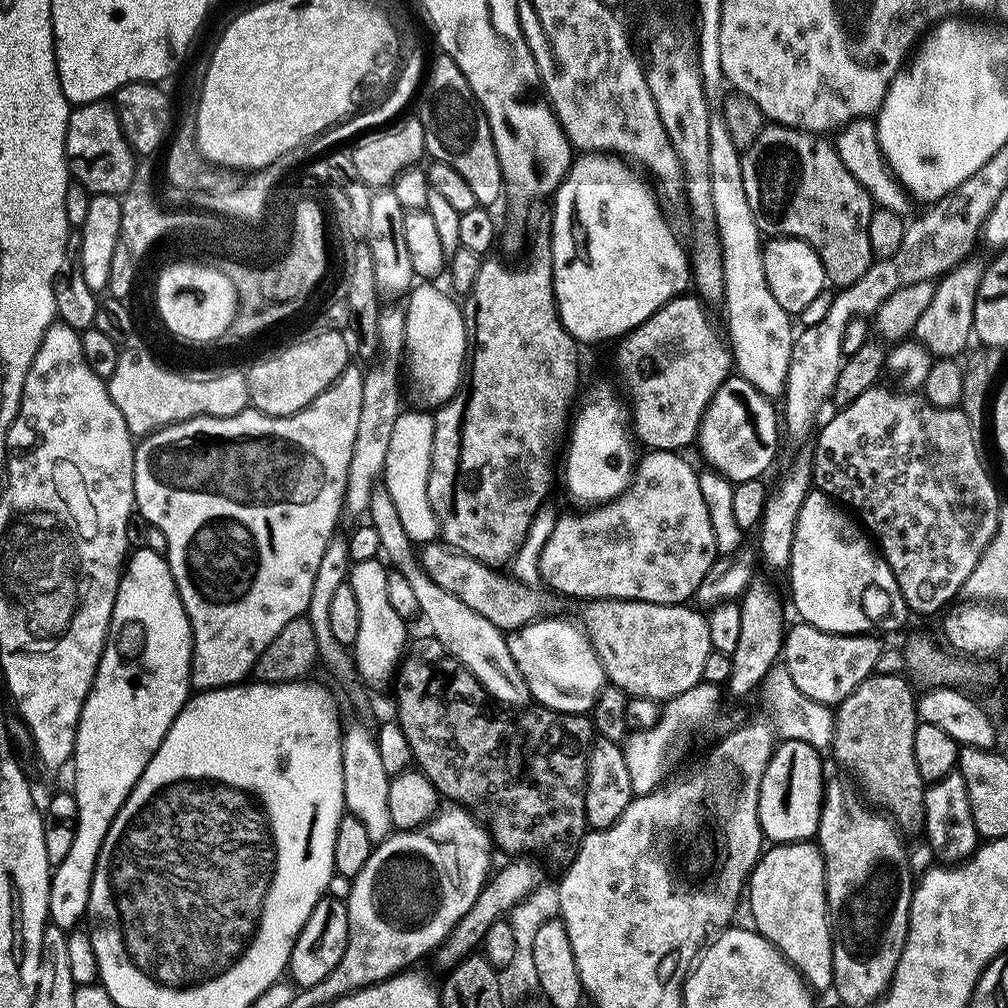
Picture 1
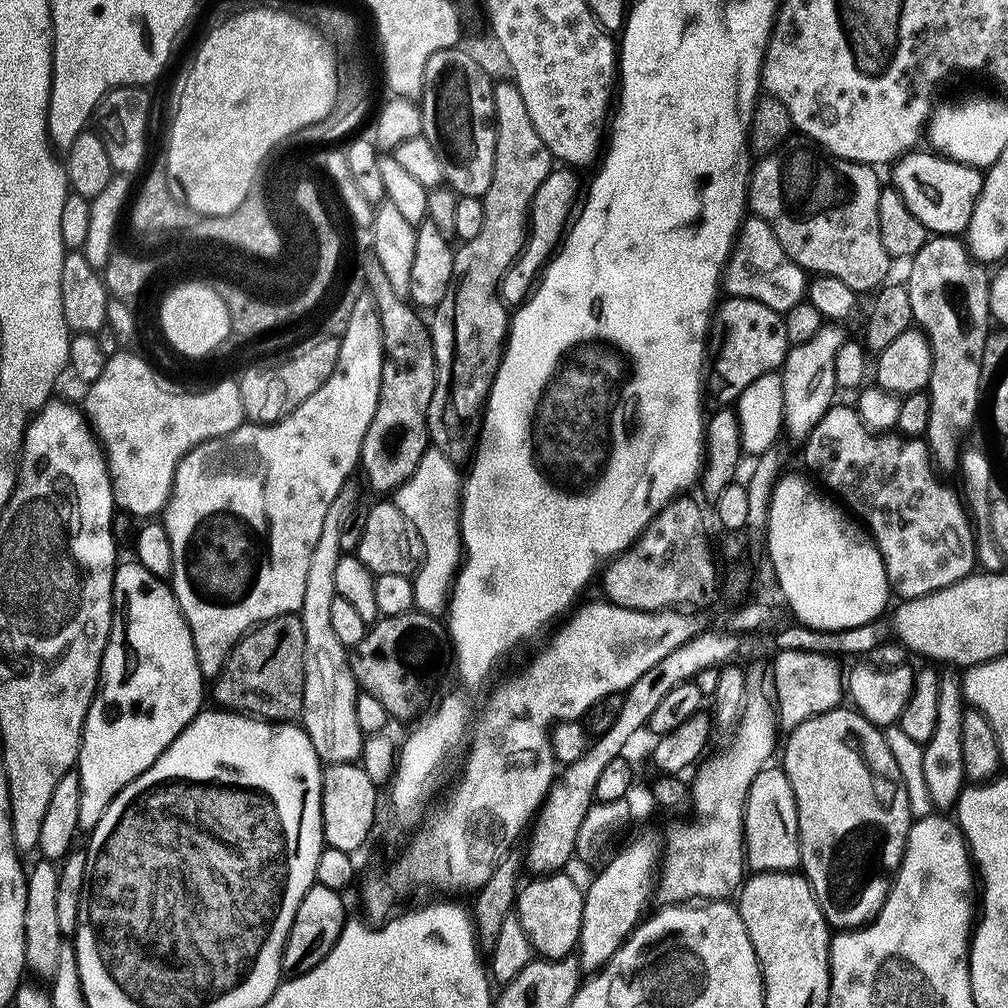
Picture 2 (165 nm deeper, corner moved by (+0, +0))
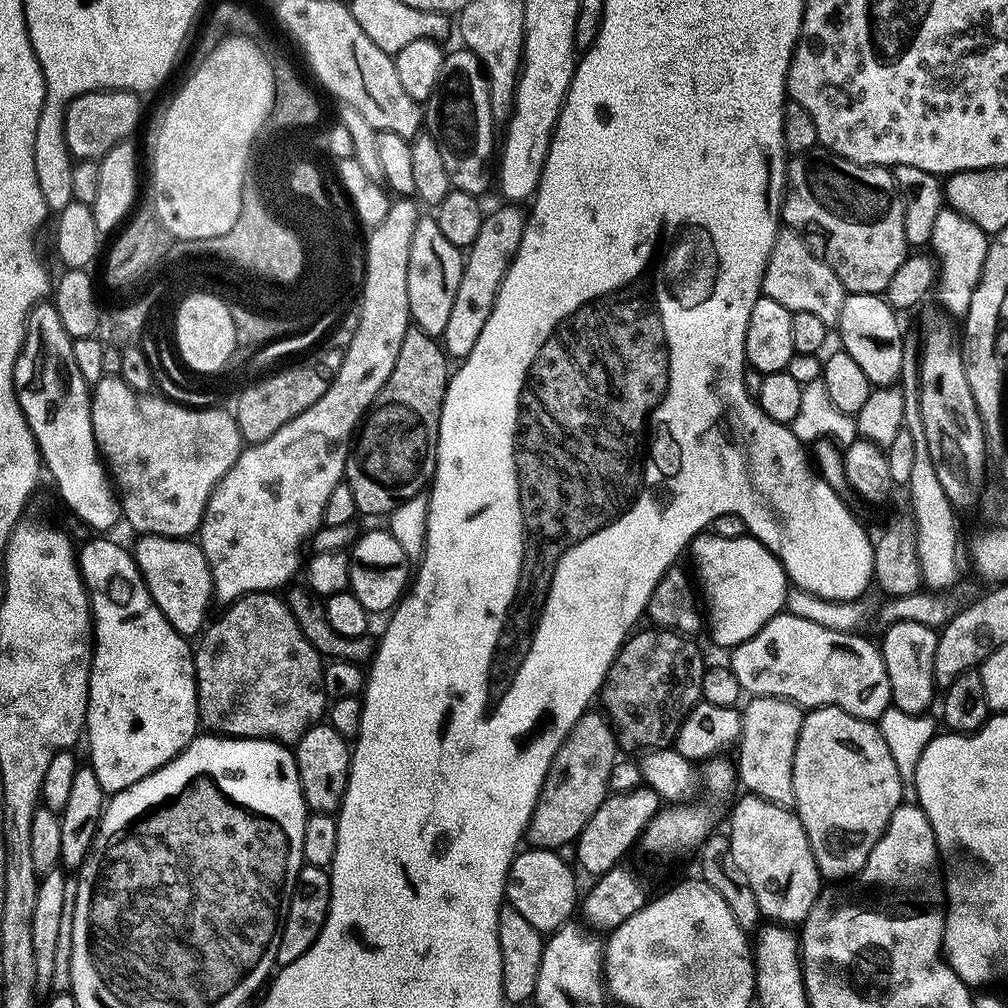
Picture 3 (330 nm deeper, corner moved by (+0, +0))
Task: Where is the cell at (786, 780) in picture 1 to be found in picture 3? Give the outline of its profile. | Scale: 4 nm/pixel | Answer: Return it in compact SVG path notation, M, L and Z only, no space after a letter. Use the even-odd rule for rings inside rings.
M751 794L740 797L732 812L730 831L734 859L749 879L767 921L785 926L803 925L824 892L824 879L818 870L810 838L793 809Z

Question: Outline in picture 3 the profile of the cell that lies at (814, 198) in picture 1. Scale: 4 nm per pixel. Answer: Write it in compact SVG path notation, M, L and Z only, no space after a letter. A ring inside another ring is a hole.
M813 150L804 155L793 155L788 161L788 187L784 197L784 210L782 220L791 231L796 232L807 244L810 250L822 262L826 262L826 266L830 266L830 270L834 270L834 274L838 274L838 278L842 282L845 293L858 296L884 296L887 293L890 282L894 282L894 274L898 274L898 270L902 270L902 266L908 261L910 249L908 239L906 238L906 214L904 213L904 198L900 194L900 188L896 185L895 175L889 169L875 168L874 166L866 166L865 164L855 164L849 160L843 160L840 156L834 155L833 152L827 150Z

